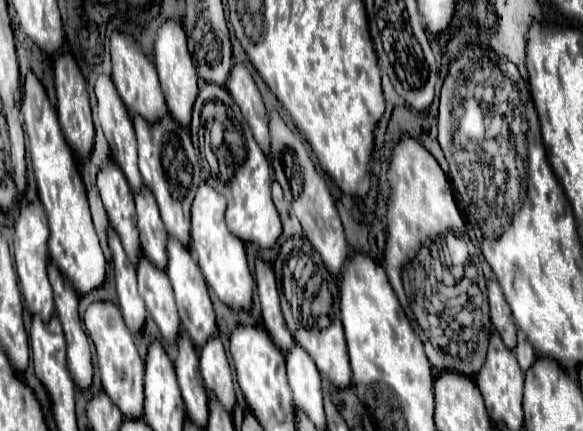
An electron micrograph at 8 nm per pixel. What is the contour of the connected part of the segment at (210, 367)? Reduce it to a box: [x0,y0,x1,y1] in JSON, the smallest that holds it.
[200,336,234,412]

